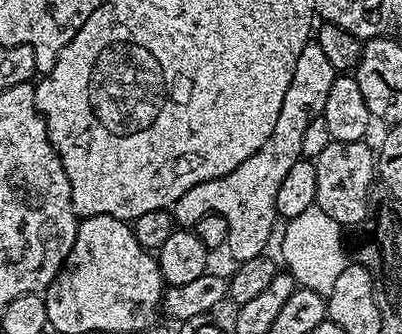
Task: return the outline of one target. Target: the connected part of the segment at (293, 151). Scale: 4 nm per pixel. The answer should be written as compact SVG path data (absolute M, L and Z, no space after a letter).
M308 43L304 51L300 51L300 59L296 59L296 67L292 71L292 83L288 83L288 92L284 94L284 107L280 107L280 115L276 118L276 127L272 127L272 135L268 135L268 143L256 151L236 171L224 175L218 181L196 183L196 187L188 187L180 199L172 206L175 226L192 227L200 223L204 215L220 215L228 223L228 239L225 248L241 263L248 259L256 259L267 252L266 244L274 233L274 221L279 220L276 211L276 191L280 191L280 183L284 183L284 175L288 175L292 163L301 157L300 146L304 140L304 131L312 119L322 116L324 103L328 103L328 91L332 91L332 83L336 70L328 63L324 51L320 51L317 43Z

